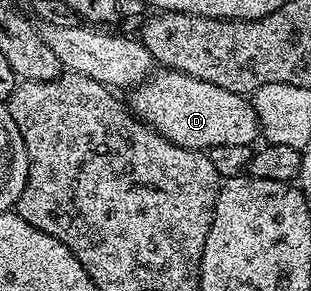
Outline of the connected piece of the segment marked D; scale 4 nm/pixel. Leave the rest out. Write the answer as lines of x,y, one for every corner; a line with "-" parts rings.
156,69
130,94
129,109
136,118
181,148
206,152
217,144
251,146
254,138
258,139
261,134
254,105
244,95
217,88
217,84
197,80
185,72

